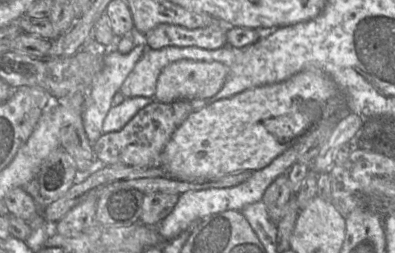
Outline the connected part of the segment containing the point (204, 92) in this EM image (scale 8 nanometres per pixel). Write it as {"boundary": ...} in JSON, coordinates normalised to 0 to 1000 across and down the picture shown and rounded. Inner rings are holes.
{"boundary":[[[453,237],[405,289],[390,395],[433,407],[448,395],[524,391],[570,332],[580,269],[557,245]]]}

